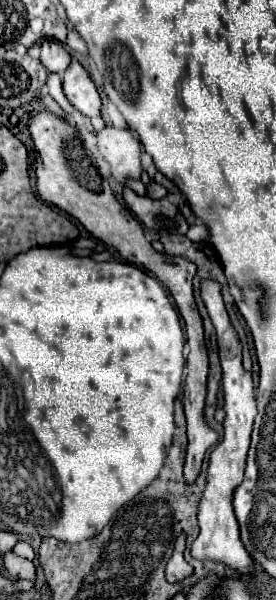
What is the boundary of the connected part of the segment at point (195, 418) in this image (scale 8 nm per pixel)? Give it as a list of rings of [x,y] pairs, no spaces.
[[[36,112],[30,118],[30,136],[34,142],[34,148],[38,152],[38,166],[36,166],[36,190],[40,198],[48,204],[58,206],[60,210],[68,212],[72,218],[76,218],[94,238],[102,240],[108,246],[114,246],[118,254],[134,264],[142,266],[150,274],[154,274],[172,294],[176,308],[184,320],[184,330],[186,330],[186,344],[190,348],[188,358],[186,358],[186,380],[184,380],[184,414],[188,422],[188,454],[186,454],[186,464],[184,464],[184,478],[190,482],[196,480],[200,474],[200,466],[204,460],[204,454],[208,448],[212,448],[218,442],[218,434],[206,426],[202,418],[204,410],[204,398],[206,398],[206,376],[208,376],[208,352],[204,344],[204,330],[202,330],[202,320],[194,304],[192,296],[192,278],[196,274],[196,266],[184,258],[174,260],[174,264],[166,264],[166,256],[158,254],[152,244],[144,238],[142,224],[126,210],[114,196],[110,184],[100,176],[92,154],[86,150],[84,140],[80,138],[78,130],[74,124],[68,120],[56,116],[54,112]]]

